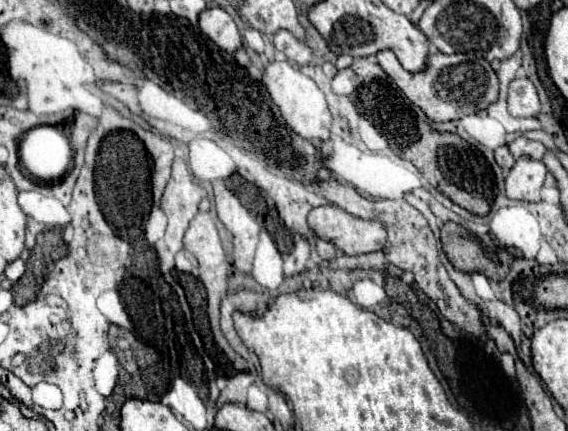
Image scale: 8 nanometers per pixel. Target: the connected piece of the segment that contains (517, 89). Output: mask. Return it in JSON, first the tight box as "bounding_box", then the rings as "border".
{"bounding_box":[509,79,541,117],"border":[[[515,79],[509,85],[509,113],[513,117],[537,117],[541,101],[529,79]]]}

